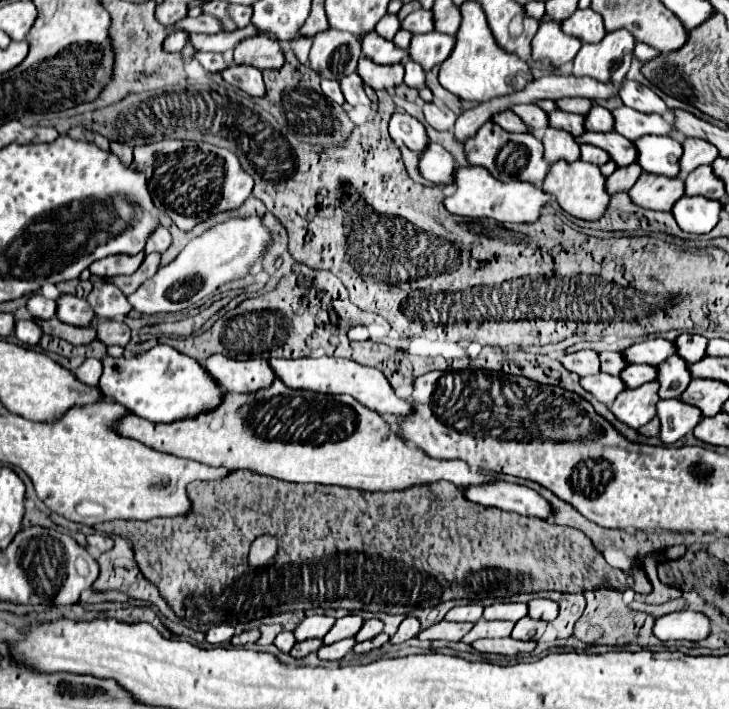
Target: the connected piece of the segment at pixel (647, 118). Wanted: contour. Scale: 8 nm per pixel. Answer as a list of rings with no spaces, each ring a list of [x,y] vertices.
[[[626,105],[612,111],[616,119],[616,133],[628,137],[630,141],[636,141],[636,137],[644,135],[670,135],[672,127],[666,123],[660,115],[652,113],[636,113],[634,109],[628,109]]]

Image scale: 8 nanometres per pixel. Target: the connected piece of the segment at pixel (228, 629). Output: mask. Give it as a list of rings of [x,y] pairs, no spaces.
[[[214,625],[214,627],[206,633],[206,641],[212,643],[212,645],[218,645],[218,643],[230,641],[232,635],[234,635],[234,627],[232,627],[232,625]]]

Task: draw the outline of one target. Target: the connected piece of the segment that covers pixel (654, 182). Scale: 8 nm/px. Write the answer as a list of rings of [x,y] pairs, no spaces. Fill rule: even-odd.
[[[642,173],[636,185],[630,189],[634,205],[656,211],[672,211],[672,205],[684,197],[684,181],[680,177],[660,177],[654,173]]]

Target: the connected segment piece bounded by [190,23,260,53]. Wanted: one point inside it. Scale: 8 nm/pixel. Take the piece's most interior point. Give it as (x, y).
(221, 41)

